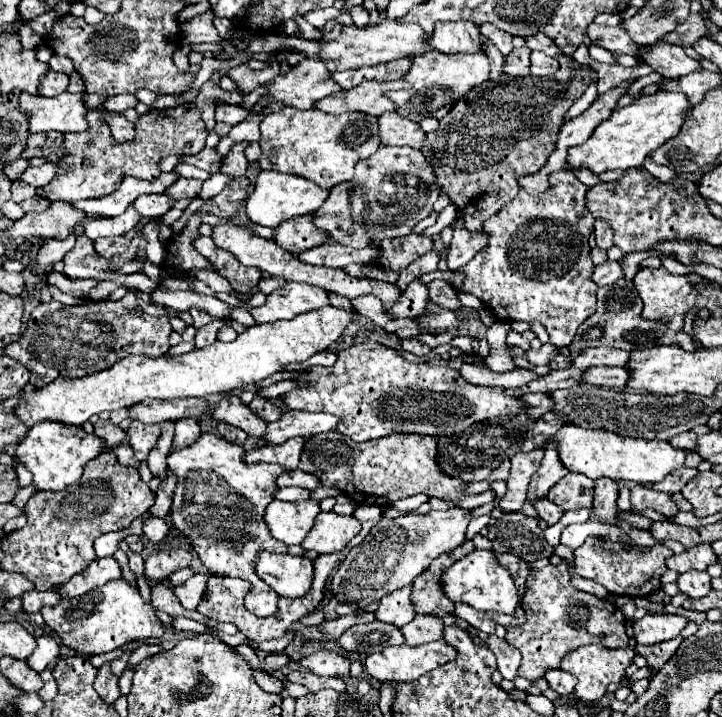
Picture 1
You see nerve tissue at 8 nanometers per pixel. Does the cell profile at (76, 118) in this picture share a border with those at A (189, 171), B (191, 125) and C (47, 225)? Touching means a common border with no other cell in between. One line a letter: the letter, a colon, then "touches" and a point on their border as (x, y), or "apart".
A: apart
B: touches (84, 129)
C: apart

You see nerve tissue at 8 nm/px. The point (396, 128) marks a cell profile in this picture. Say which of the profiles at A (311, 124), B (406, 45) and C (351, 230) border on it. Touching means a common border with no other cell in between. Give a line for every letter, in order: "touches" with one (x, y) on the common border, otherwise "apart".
A: touches (377, 132)
B: apart
C: touches (400, 146)

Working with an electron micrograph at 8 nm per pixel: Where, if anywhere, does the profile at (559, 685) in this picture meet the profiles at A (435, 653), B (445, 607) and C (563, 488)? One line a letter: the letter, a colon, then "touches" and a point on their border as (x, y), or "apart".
A: apart
B: apart
C: apart

